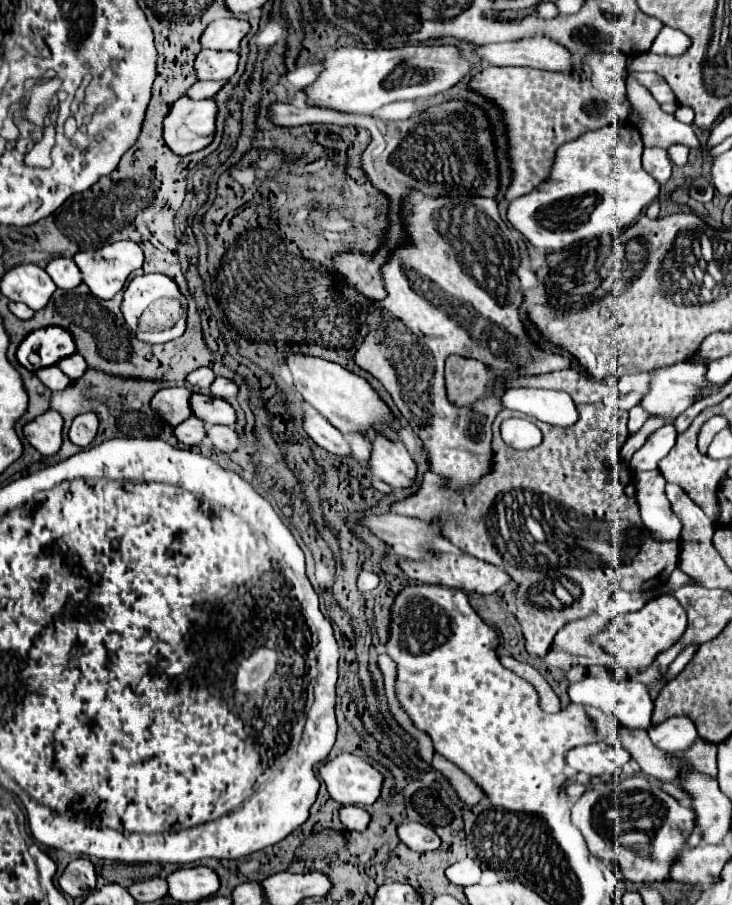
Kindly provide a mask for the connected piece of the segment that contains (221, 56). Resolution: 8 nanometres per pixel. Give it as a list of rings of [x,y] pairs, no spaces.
[[[202,49],[196,57],[198,79],[230,79],[238,69],[240,53],[238,51],[214,51]]]

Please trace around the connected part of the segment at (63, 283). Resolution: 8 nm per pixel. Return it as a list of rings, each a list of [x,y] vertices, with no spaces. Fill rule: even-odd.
[[[54,259],[48,263],[46,273],[52,277],[56,287],[74,289],[82,283],[82,271],[72,259]]]

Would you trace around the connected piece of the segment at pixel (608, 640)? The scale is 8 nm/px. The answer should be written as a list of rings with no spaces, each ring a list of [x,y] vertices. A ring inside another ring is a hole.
[[[660,595],[650,603],[646,603],[640,611],[620,613],[614,619],[610,619],[608,625],[592,637],[592,641],[598,647],[606,649],[616,659],[616,663],[620,665],[616,675],[620,675],[620,679],[615,679],[620,682],[630,679],[634,673],[646,671],[656,655],[660,655],[662,651],[680,641],[686,627],[688,627],[688,617],[678,599],[674,595]]]

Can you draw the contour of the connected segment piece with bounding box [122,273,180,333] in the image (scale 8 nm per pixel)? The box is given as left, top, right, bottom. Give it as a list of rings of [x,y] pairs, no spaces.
[[[150,273],[150,275],[140,275],[130,281],[124,293],[122,301],[122,313],[128,323],[128,327],[136,333],[138,329],[138,317],[148,303],[160,295],[180,295],[178,285],[174,279],[162,275],[162,273]]]

